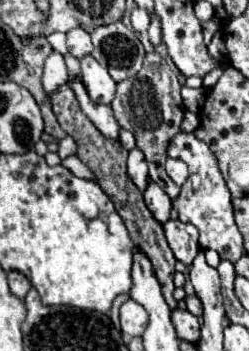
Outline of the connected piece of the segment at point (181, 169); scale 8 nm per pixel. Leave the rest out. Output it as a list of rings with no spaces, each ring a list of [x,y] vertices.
[[[169,158],[167,164],[165,164],[165,168],[167,168],[169,178],[171,178],[177,186],[181,186],[181,184],[187,180],[187,176],[189,176],[189,172],[187,172],[187,164],[183,164],[181,160],[173,160],[173,158]]]

